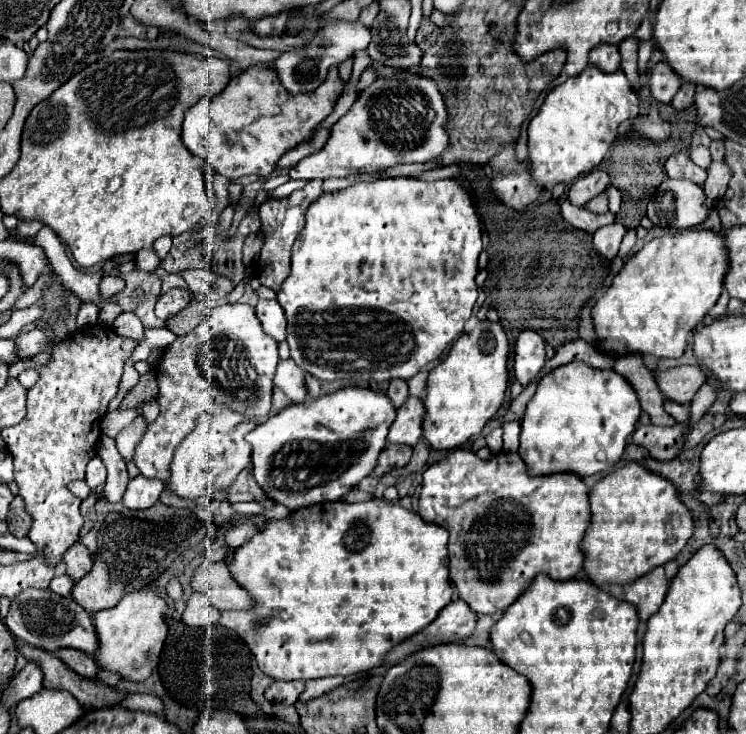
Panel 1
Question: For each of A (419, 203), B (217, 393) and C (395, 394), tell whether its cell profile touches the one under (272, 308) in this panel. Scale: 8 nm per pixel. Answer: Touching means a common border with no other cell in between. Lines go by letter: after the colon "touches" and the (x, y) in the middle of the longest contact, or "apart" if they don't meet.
A: touches (284, 316)
B: touches (262, 327)
C: apart

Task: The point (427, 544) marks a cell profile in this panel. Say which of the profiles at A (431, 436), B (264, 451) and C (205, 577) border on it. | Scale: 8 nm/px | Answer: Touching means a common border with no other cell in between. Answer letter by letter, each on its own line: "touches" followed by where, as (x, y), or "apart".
A: apart
B: touches (315, 504)
C: touches (241, 587)

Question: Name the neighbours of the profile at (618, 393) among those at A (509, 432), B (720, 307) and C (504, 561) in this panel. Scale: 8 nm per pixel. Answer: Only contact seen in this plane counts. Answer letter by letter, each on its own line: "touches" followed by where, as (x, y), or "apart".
A: touches (519, 435)
B: apart
C: touches (545, 475)

